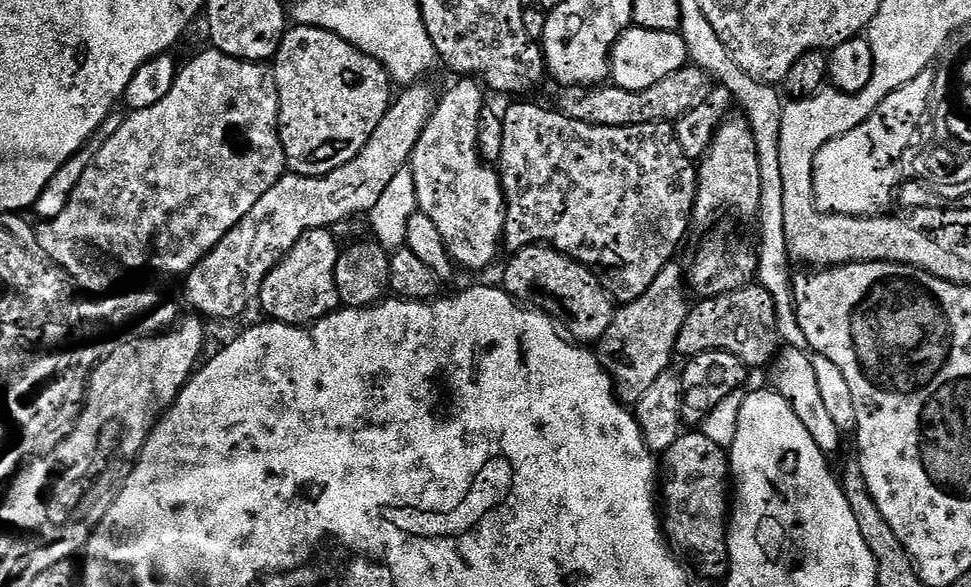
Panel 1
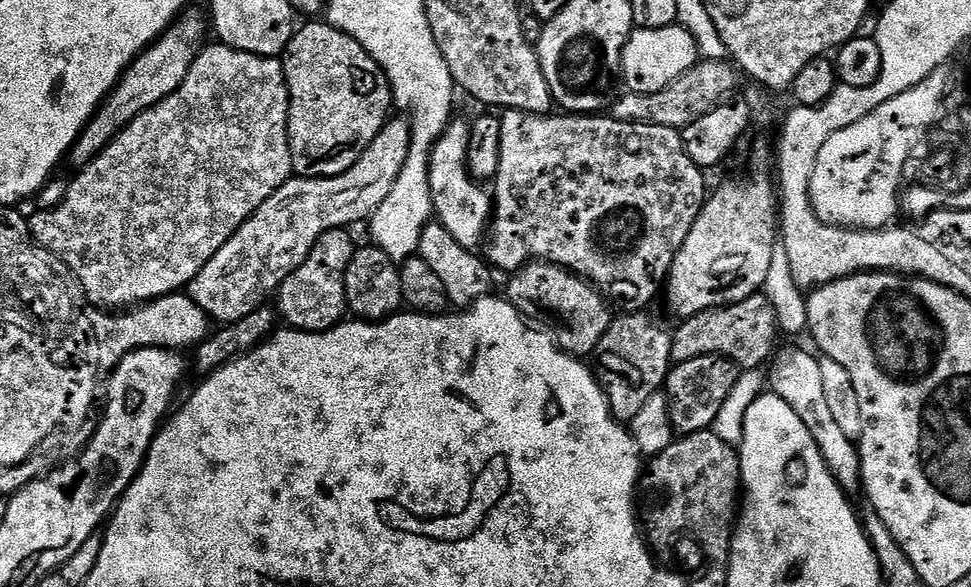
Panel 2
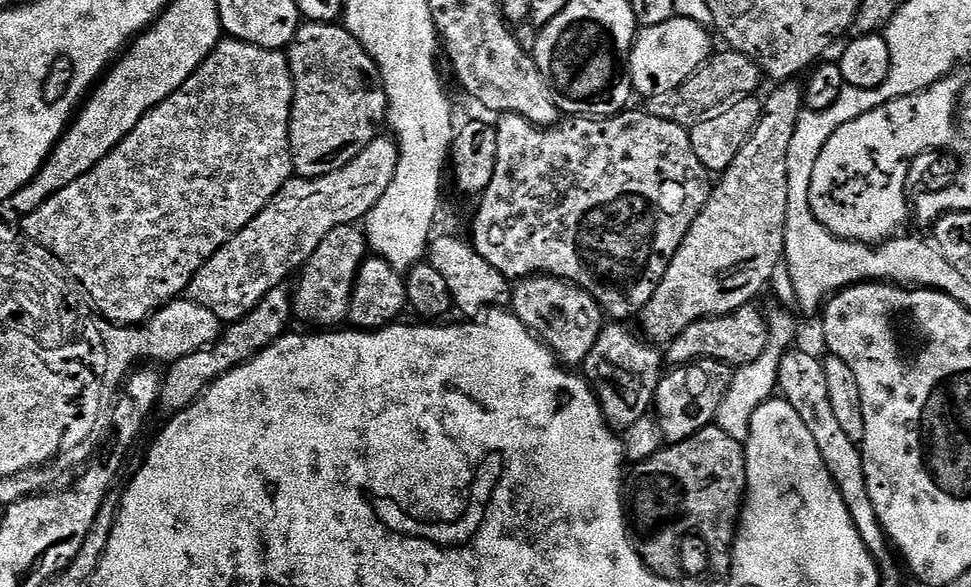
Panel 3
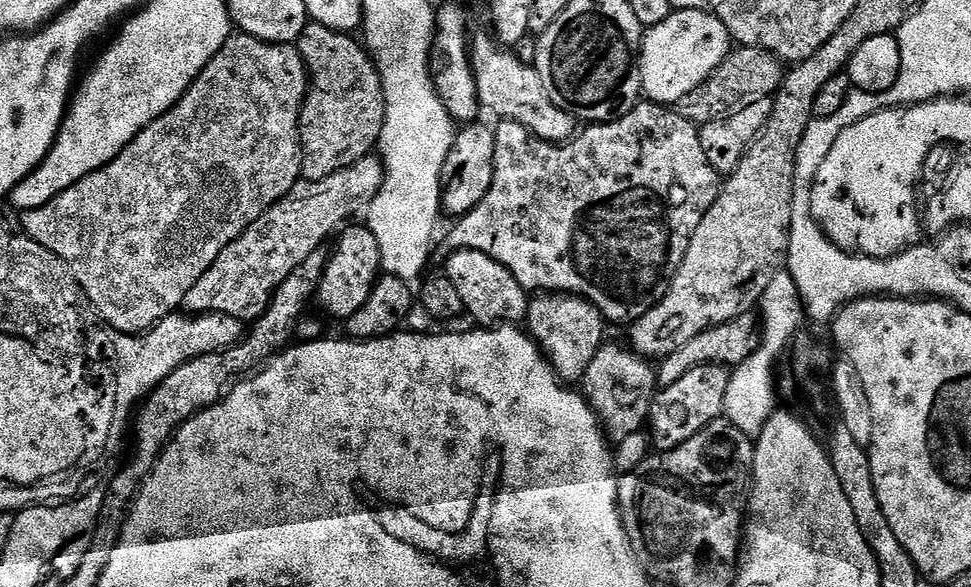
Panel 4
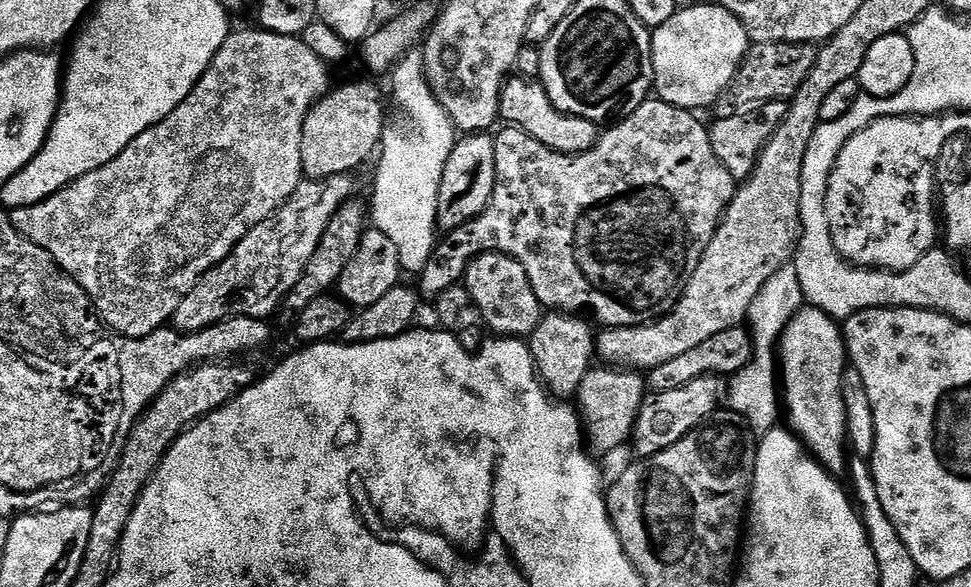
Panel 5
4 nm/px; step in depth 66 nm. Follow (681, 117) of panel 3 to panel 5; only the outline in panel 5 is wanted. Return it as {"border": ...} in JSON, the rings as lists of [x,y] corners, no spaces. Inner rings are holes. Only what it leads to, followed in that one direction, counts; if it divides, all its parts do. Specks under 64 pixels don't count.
{"border":[[[753,43],[739,70],[734,74],[728,89],[714,105],[715,115],[730,118],[738,110],[751,110],[775,100],[791,101],[792,95],[799,90],[806,74],[816,61],[817,49],[810,44],[758,44]]]}

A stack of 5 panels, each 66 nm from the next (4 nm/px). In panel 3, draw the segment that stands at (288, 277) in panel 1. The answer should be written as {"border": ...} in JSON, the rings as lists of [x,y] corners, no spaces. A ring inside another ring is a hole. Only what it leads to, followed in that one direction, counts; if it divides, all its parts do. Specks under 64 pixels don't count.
{"border":[[[356,224],[334,226],[334,230],[330,230],[330,234],[326,234],[326,238],[322,238],[318,250],[314,250],[314,254],[308,259],[308,263],[304,265],[299,273],[299,276],[301,275],[300,281],[294,284],[292,293],[293,317],[297,321],[301,320],[304,324],[313,324],[313,329],[316,330],[339,329],[347,321],[350,314],[350,302],[356,285],[356,275],[363,266],[369,252],[367,235]]]}

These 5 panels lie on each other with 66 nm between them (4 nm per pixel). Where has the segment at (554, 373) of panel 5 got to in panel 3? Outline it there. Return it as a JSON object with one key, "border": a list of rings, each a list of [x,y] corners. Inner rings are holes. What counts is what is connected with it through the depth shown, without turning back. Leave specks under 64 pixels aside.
{"border":[[[529,276],[521,280],[513,287],[511,311],[527,326],[533,336],[539,338],[556,357],[557,361],[564,366],[583,365],[586,354],[594,350],[594,342],[598,342],[600,332],[606,323],[606,313],[590,293],[582,290],[579,283],[560,280],[557,276]]]}

